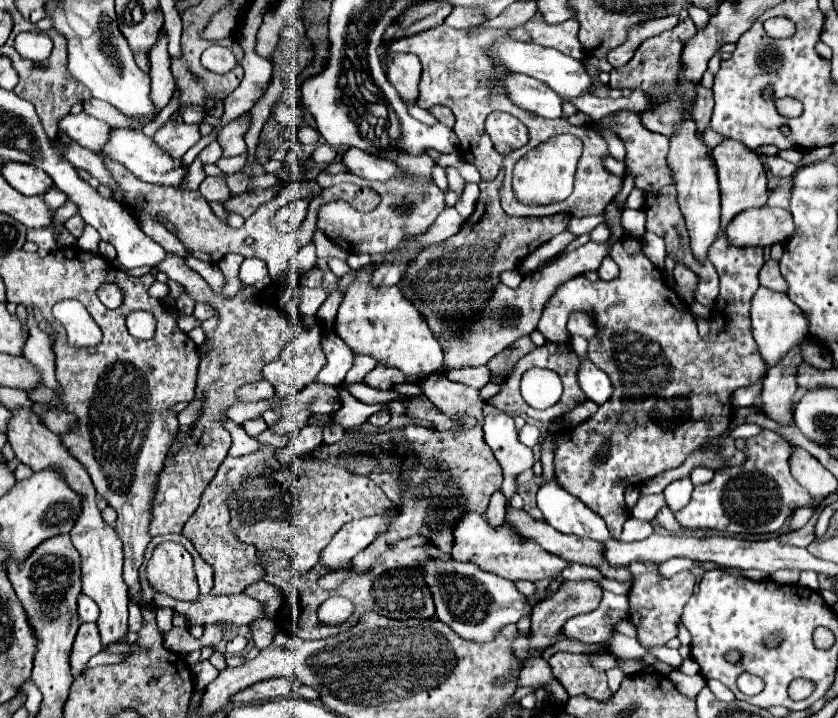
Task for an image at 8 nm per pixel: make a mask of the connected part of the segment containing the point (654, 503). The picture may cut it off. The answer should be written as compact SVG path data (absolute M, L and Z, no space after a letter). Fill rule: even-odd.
M651 494L651 496L641 496L639 502L633 506L631 516L641 518L641 520L653 520L657 516L657 512L667 506L665 496L663 494Z

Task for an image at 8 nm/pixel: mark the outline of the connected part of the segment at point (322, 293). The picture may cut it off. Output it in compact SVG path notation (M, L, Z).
M299 285L295 288L294 295L299 306L301 306L301 314L317 314L319 306L327 298L327 290L321 286L319 288L308 288Z

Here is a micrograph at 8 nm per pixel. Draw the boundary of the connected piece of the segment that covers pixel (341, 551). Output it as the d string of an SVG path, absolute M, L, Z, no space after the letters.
M371 516L347 522L331 540L331 544L323 550L321 562L329 566L337 566L343 560L353 560L355 554L359 554L363 548L367 548L377 534L385 532L389 526L387 516Z

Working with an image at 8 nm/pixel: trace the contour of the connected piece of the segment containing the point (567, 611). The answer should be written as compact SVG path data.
M591 580L563 582L553 596L533 608L531 614L531 646L545 646L571 616L587 614L601 602L601 586Z

